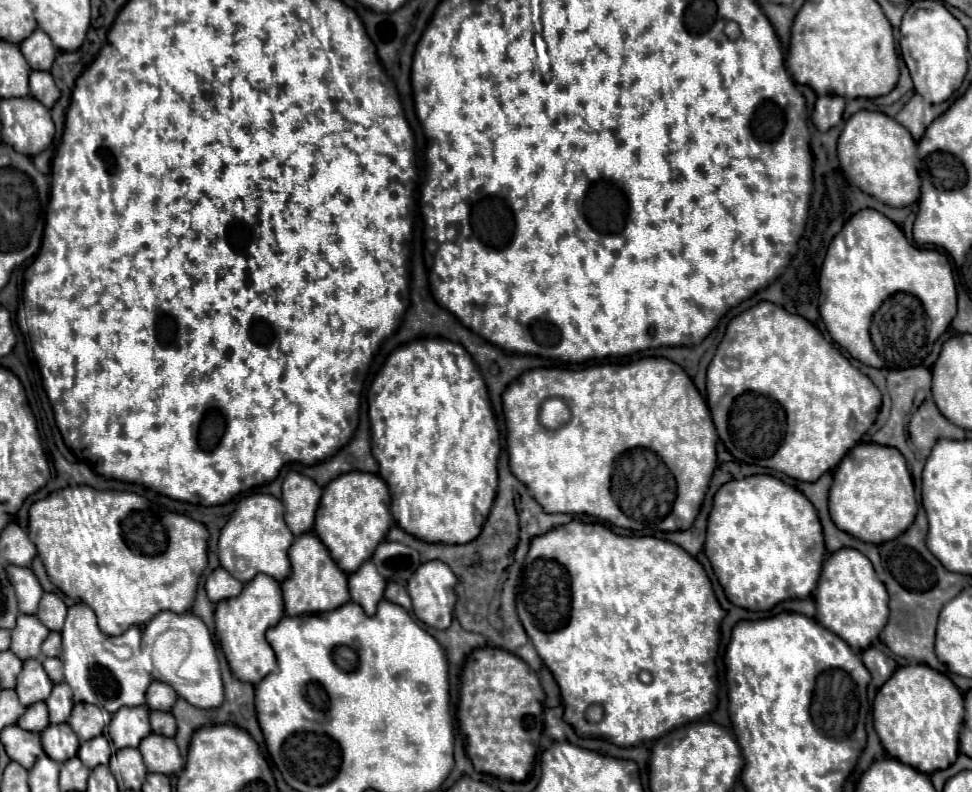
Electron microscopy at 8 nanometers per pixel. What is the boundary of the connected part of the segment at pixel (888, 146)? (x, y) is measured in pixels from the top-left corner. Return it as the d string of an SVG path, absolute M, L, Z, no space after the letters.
M859 110L843 126L837 142L837 156L843 172L865 194L887 206L911 206L919 198L919 174L915 170L917 144L905 126L883 112Z

